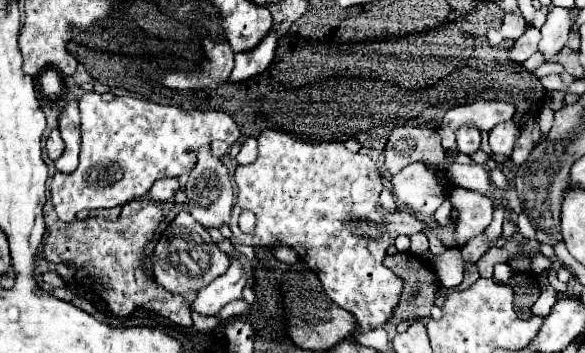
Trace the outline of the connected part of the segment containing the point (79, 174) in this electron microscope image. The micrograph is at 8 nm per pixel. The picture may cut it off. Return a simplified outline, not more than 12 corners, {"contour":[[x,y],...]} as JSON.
{"contour":[[83,93],[79,167],[55,173],[61,221],[189,175],[223,111]]}

